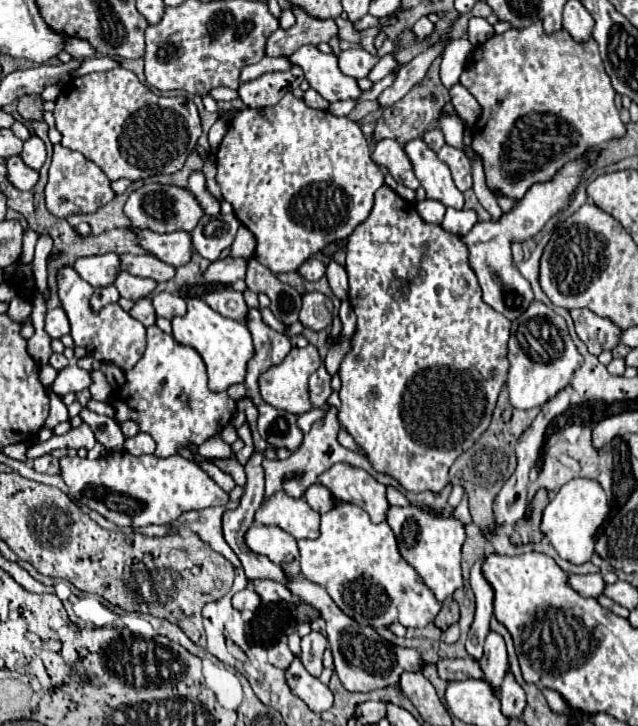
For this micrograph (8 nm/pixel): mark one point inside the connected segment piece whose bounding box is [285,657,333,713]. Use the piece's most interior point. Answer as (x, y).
(317, 696)

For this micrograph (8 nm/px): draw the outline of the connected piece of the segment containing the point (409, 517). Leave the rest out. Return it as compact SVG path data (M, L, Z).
M417 505L389 507L387 523L393 529L401 557L417 571L419 581L431 589L439 603L453 595L463 585L461 579L461 545L465 541L465 527L455 517L433 517L423 513Z

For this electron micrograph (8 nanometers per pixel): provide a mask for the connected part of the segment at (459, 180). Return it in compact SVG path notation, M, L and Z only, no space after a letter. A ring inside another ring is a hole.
M443 145L443 149L437 153L437 157L451 169L453 181L455 181L459 191L471 189L471 185L473 185L471 165L469 165L469 159L465 157L465 153L461 149L455 149L451 145Z

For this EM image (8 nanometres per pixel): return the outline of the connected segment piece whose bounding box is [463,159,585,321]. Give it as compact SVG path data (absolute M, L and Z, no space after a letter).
M585 159L567 163L555 177L553 181L533 185L523 201L519 201L511 213L503 215L501 221L487 221L487 223L477 223L473 229L463 237L467 249L469 249L469 265L475 271L479 285L483 289L483 299L489 303L495 311L505 315L507 319L515 321L533 301L533 291L529 281L517 271L513 259L511 259L511 241L525 241L539 233L547 219L555 215L559 209L565 209L569 205L569 195L575 191L579 185L579 173L585 167Z

